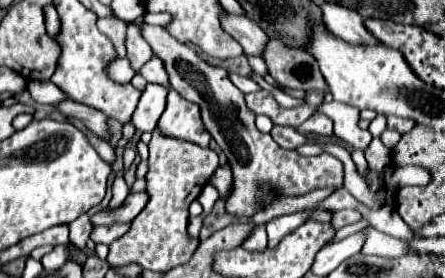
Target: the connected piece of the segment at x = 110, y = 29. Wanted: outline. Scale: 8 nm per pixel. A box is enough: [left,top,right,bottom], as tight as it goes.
[98,19,126,55]

